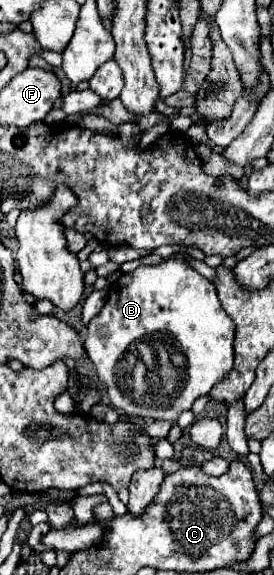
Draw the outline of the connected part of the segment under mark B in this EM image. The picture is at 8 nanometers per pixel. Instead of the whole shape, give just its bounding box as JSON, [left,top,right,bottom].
[84,252,234,444]

